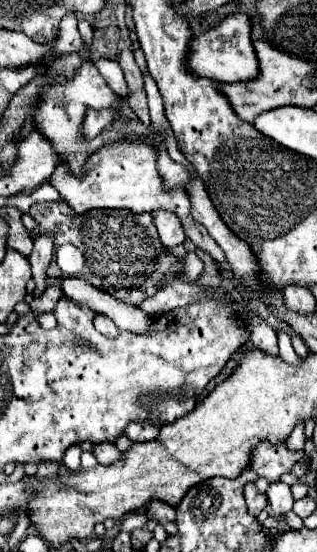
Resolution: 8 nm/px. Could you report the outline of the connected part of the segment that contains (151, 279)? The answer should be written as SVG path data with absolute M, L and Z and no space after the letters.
M39 201L39 203L31 205L29 215L37 221L39 235L51 233L55 237L55 247L59 247L67 241L67 243L73 243L83 253L85 267L79 273L81 279L85 279L89 285L93 285L101 291L111 293L115 299L119 299L123 303L131 303L131 305L139 307L147 297L155 295L159 287L163 287L171 279L177 279L183 273L181 259L163 247L151 213L131 213L127 209L95 209L85 215L75 215L61 201Z

